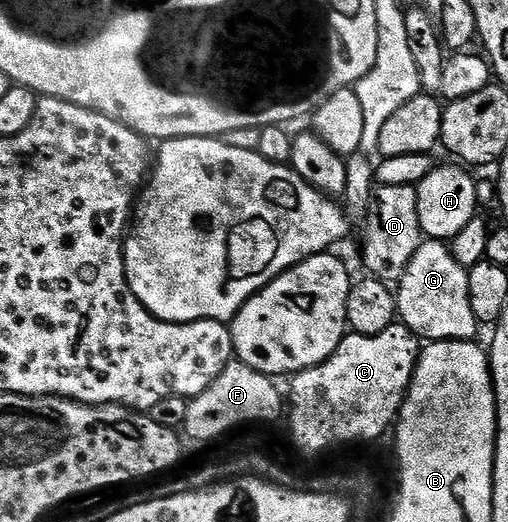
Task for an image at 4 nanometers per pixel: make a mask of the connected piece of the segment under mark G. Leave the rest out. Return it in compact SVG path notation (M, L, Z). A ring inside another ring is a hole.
M424 239L419 249L413 254L403 271L403 279L397 284L397 316L416 336L427 342L436 340L469 340L474 341L475 335L481 331L480 325L473 314L473 306L469 306L468 269L453 258L450 247L444 241Z

